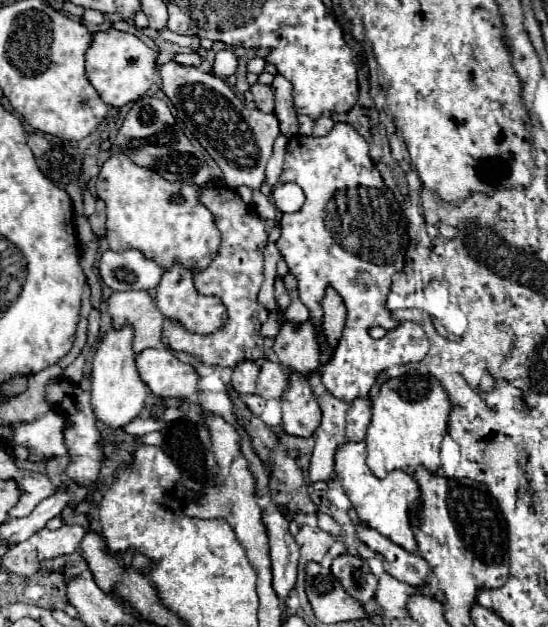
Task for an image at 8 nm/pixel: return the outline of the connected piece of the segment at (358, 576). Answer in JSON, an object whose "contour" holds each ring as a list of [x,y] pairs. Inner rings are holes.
{"contour":[[[343,553],[335,557],[331,573],[341,581],[343,589],[361,603],[367,603],[377,591],[377,577],[369,571],[369,565],[357,555]]]}

